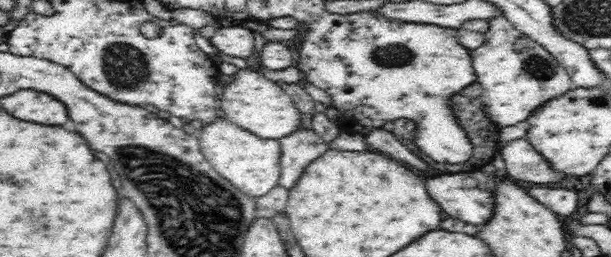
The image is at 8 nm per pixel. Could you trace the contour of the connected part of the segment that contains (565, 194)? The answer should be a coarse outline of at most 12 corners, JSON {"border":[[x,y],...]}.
{"border":[[530,188],[536,202],[560,218],[570,217],[578,195],[570,189]]}

